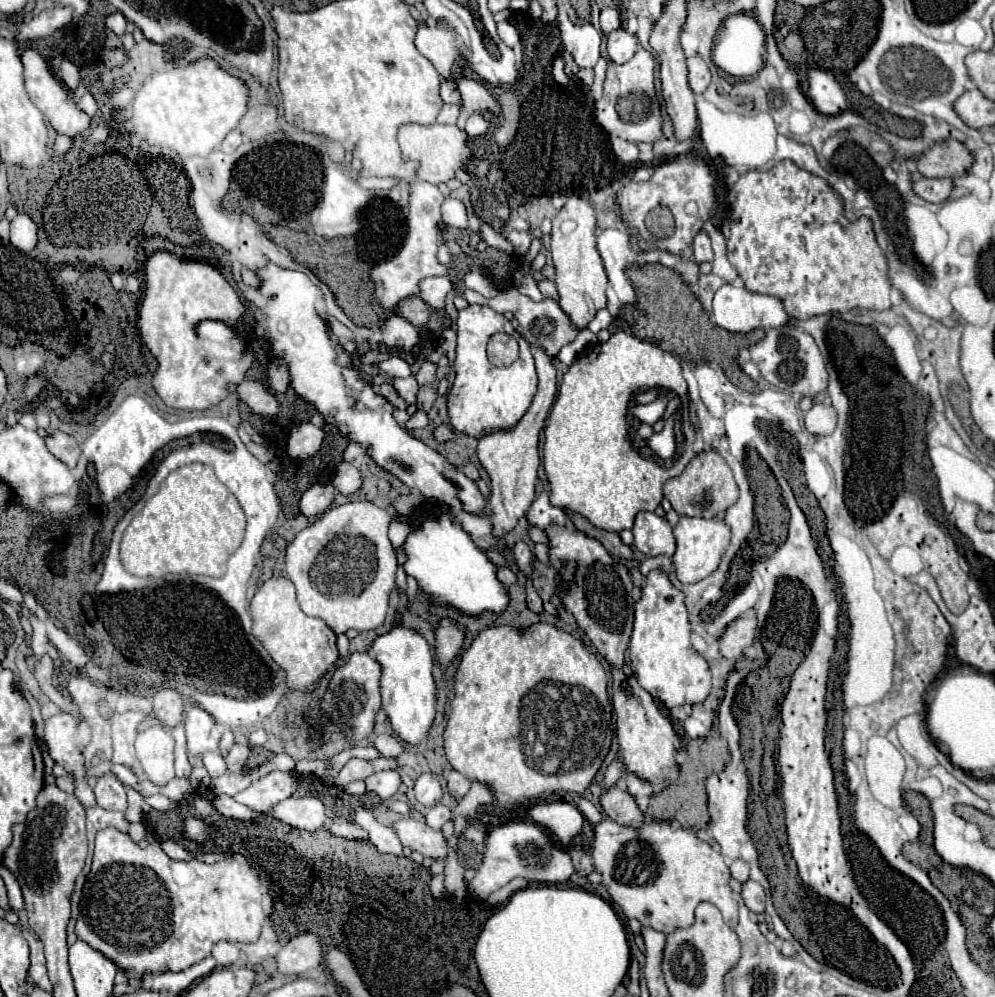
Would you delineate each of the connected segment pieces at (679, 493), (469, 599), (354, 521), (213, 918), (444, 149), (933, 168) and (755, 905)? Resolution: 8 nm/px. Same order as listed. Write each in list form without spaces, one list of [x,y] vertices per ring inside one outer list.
[[[702,451],[686,465],[686,469],[676,479],[666,481],[664,497],[672,503],[678,515],[712,519],[720,517],[730,505],[738,501],[738,485],[734,481],[732,469],[716,451]]]
[[[440,513],[436,519],[424,515],[418,527],[404,543],[408,561],[406,573],[418,581],[418,587],[438,603],[446,603],[464,615],[482,611],[502,613],[508,605],[508,593],[496,579],[494,563],[474,545],[474,541],[460,527],[452,523],[450,513]]]
[[[350,501],[328,509],[296,535],[286,549],[286,573],[296,585],[298,601],[306,615],[320,617],[334,633],[346,633],[348,629],[370,631],[382,625],[388,609],[388,595],[396,581],[396,553],[388,539],[390,521],[390,513],[372,501]]]
[[[104,829],[96,835],[94,861],[84,885],[76,935],[122,967],[128,977],[140,979],[144,973],[184,971],[210,955],[210,949],[216,941],[256,941],[264,921],[266,915],[262,909],[258,877],[244,861],[236,857],[216,865],[198,861],[172,861],[160,845],[152,843],[140,849],[126,833],[120,833],[118,829]]]
[[[402,125],[398,131],[398,143],[404,159],[414,159],[420,163],[418,177],[434,185],[454,179],[456,171],[460,171],[472,157],[472,149],[468,147],[468,135],[458,125]]]
[[[946,139],[942,143],[936,143],[926,153],[922,153],[916,161],[918,161],[918,171],[924,177],[956,179],[970,171],[974,155],[964,147],[964,143],[956,139]]]
[[[746,881],[742,885],[742,899],[746,903],[746,907],[754,913],[764,913],[764,901],[766,901],[766,893],[762,889],[760,883],[756,881]]]

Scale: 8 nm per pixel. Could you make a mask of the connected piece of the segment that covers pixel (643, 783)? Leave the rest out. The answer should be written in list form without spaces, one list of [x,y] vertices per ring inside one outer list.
[[[630,773],[630,775],[628,775],[626,785],[628,785],[628,793],[630,793],[632,797],[642,797],[642,795],[650,797],[650,795],[654,793],[652,785],[648,785],[648,781],[646,781],[646,779],[640,779],[640,777],[638,777],[638,775],[634,775],[634,773]]]

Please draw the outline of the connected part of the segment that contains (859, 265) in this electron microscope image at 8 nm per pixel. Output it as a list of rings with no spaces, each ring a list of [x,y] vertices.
[[[786,159],[776,163],[770,171],[744,173],[728,191],[728,203],[728,261],[736,267],[748,291],[778,297],[790,317],[798,321],[824,313],[846,313],[850,309],[884,311],[890,307],[892,281],[888,275],[888,259],[876,241],[872,221],[870,217],[850,221],[846,217],[844,199],[826,179]]]

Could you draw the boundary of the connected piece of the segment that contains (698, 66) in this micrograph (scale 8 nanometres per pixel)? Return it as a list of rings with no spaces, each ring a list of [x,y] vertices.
[[[692,55],[688,57],[688,81],[694,93],[702,93],[706,91],[706,87],[710,85],[710,69],[704,63],[704,59],[700,55]]]

